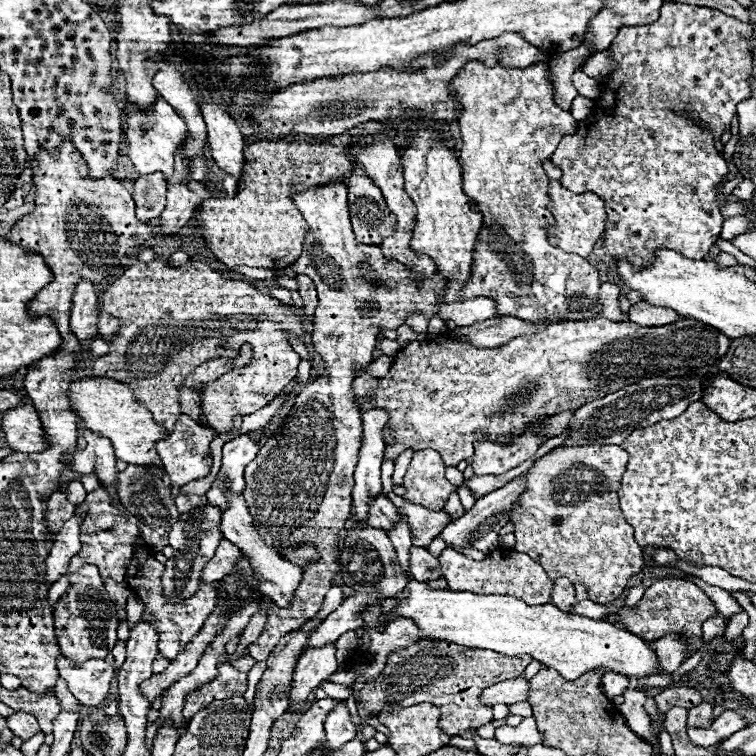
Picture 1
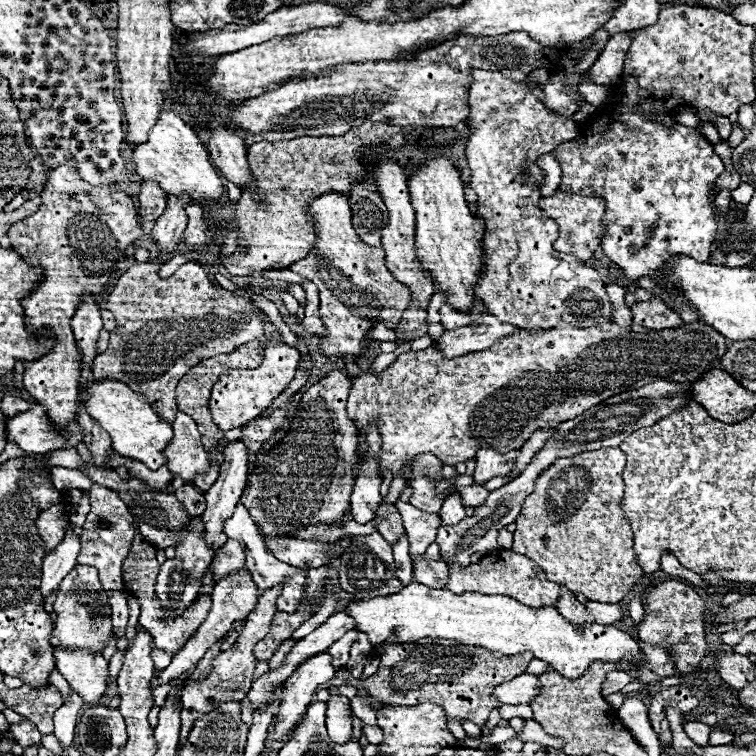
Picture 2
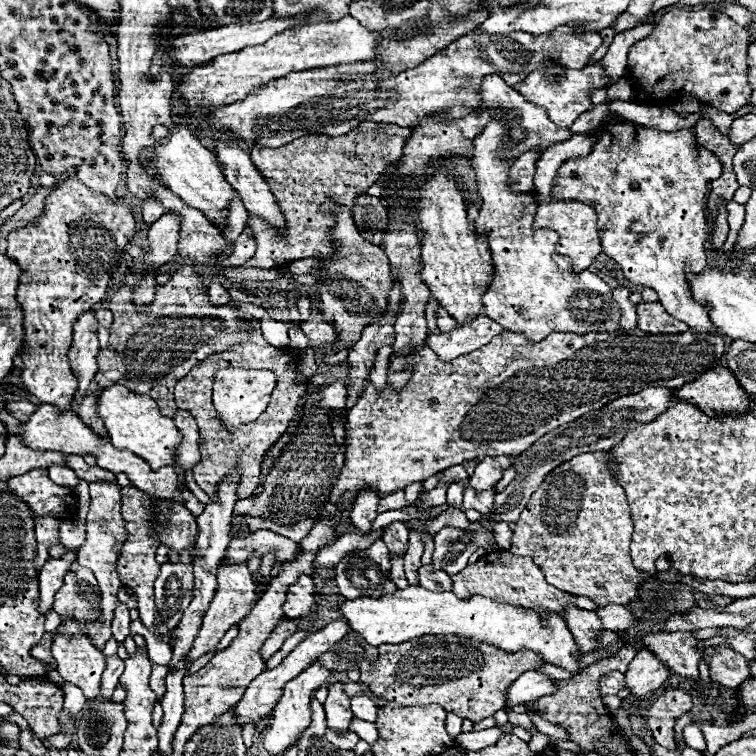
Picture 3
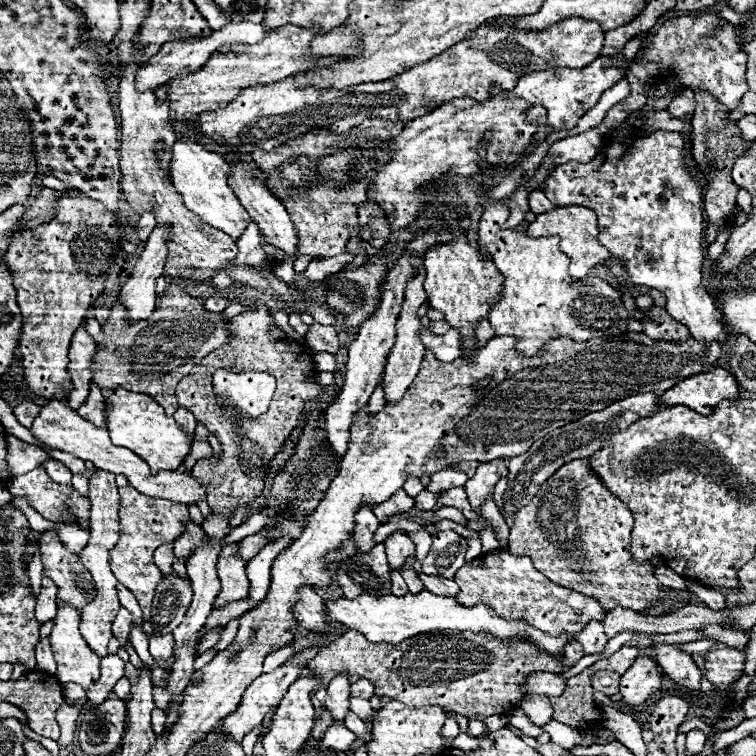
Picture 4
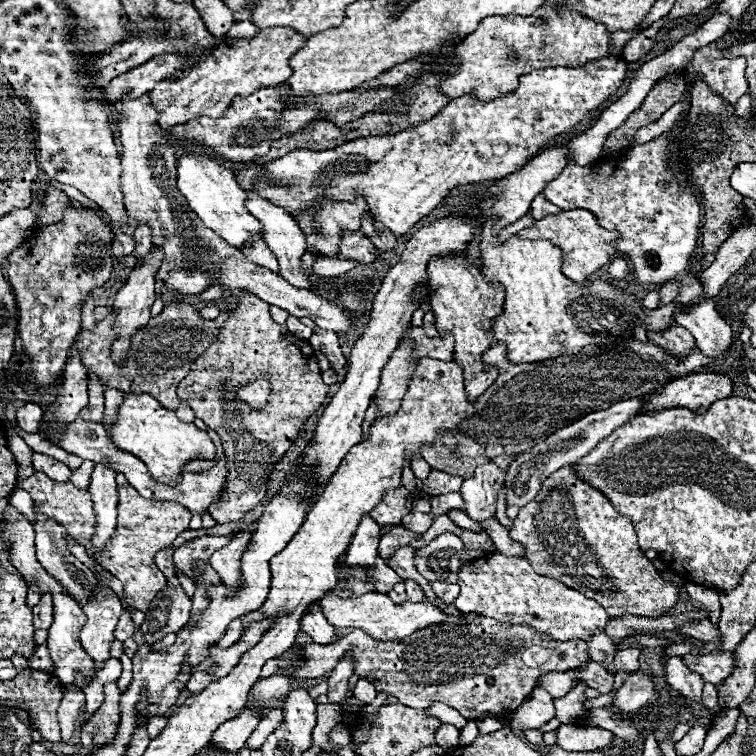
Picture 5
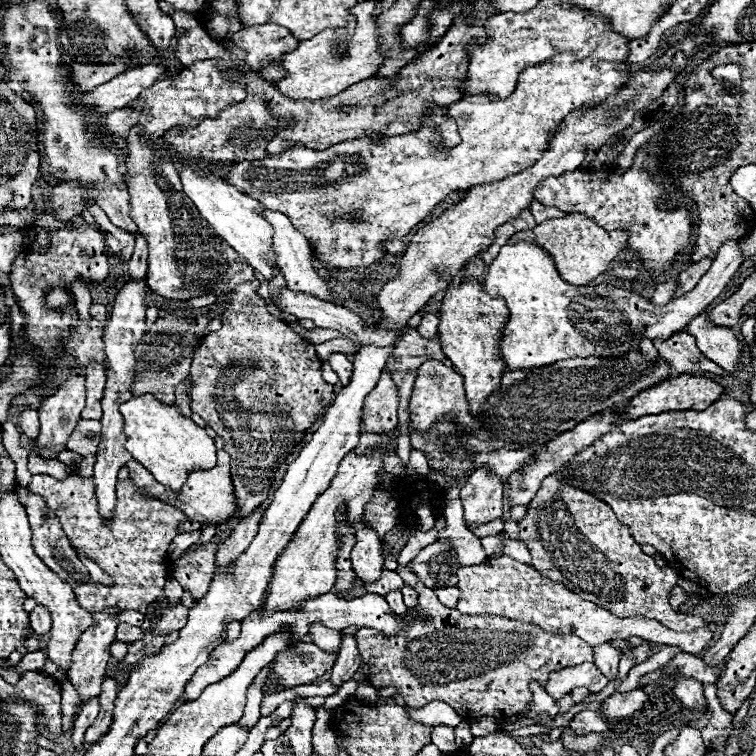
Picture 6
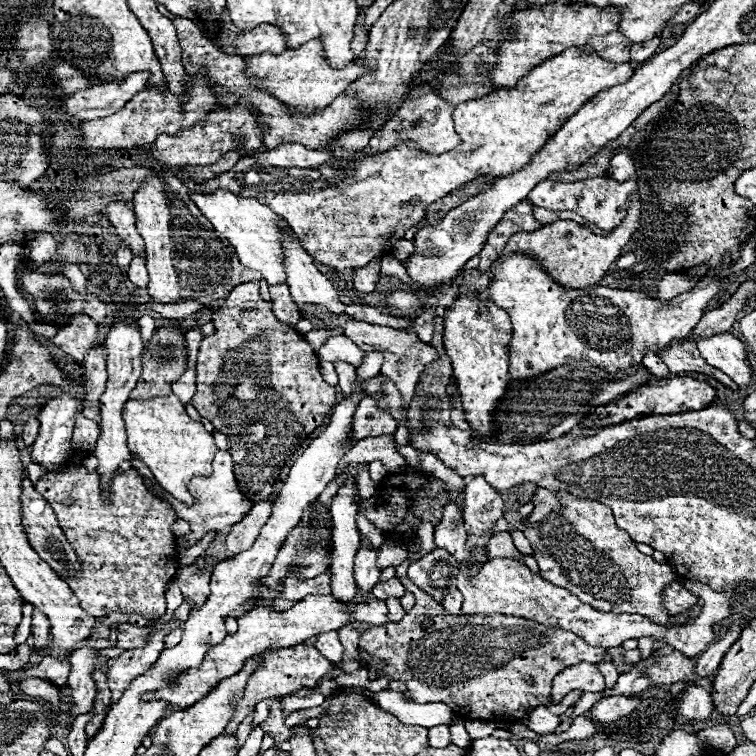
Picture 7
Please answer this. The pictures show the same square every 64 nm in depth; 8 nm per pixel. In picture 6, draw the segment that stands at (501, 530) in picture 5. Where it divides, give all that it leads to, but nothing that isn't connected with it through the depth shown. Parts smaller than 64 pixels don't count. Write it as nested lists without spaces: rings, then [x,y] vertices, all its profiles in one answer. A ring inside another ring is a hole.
[[[510,538],[505,539],[503,542],[503,553],[514,560],[520,560],[520,562],[531,565],[532,558],[530,552],[526,545],[521,541]]]

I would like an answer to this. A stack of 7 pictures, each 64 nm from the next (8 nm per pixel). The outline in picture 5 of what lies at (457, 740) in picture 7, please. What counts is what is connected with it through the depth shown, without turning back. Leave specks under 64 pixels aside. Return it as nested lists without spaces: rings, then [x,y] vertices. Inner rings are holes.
[[[468,722],[468,724],[460,730],[460,740],[462,740],[464,744],[472,744],[476,736],[478,736],[478,724],[476,724],[476,722]]]

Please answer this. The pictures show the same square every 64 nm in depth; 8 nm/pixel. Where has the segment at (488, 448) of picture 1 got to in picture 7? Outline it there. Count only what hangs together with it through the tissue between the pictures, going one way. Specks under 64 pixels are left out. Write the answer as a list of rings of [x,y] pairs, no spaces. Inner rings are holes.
[[[474,476],[464,488],[464,522],[468,532],[468,546],[486,546],[492,536],[492,526],[502,518],[502,494],[498,494],[484,476]]]

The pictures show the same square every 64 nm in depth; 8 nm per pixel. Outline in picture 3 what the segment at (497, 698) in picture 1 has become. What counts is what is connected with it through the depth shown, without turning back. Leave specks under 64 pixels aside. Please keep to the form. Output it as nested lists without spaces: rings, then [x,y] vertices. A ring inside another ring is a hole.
[[[536,670],[524,672],[506,690],[506,706],[508,708],[524,706],[526,702],[534,702],[536,698],[552,692],[554,692],[554,682],[550,680],[550,676],[540,674]]]

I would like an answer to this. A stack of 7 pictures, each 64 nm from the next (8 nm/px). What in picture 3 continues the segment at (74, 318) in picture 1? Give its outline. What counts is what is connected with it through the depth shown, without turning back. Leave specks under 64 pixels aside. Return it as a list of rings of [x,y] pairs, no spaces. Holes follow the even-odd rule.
[[[84,312],[74,322],[74,340],[72,340],[72,348],[68,356],[70,356],[72,370],[78,378],[78,392],[74,398],[76,404],[80,404],[82,396],[90,388],[92,378],[96,374],[96,356],[100,352],[98,336],[96,336],[98,326],[100,322],[94,312]]]

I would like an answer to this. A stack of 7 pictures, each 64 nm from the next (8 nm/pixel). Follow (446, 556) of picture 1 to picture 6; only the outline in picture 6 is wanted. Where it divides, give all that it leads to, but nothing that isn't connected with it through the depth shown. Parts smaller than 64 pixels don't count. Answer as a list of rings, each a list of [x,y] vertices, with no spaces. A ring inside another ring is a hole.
[[[508,556],[488,558],[476,566],[460,566],[458,568],[458,588],[462,592],[456,608],[462,614],[482,614],[482,616],[504,616],[510,620],[522,620],[540,626],[552,634],[574,634],[588,642],[590,646],[598,646],[602,642],[626,640],[630,636],[646,638],[654,644],[680,646],[688,654],[698,654],[710,642],[710,630],[694,630],[694,632],[674,632],[656,620],[648,620],[642,616],[618,618],[608,610],[602,610],[594,602],[582,600],[578,594],[562,586],[560,582],[548,580],[540,576],[532,566],[512,560]]]

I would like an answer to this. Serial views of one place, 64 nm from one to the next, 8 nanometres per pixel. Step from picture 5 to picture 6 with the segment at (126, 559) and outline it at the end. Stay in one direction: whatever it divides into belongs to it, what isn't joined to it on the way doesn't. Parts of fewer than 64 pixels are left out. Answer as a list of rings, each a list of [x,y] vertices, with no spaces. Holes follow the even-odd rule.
[[[72,472],[66,480],[56,480],[48,474],[34,474],[28,490],[44,498],[48,508],[58,516],[72,546],[94,560],[116,580],[114,588],[96,584],[92,580],[84,582],[76,590],[76,598],[84,610],[100,612],[108,606],[118,606],[120,610],[134,608],[138,612],[146,612],[150,602],[164,596],[164,582],[168,578],[168,570],[164,568],[166,552],[172,538],[178,534],[178,526],[188,520],[182,510],[144,496],[138,488],[134,488],[132,480],[126,480],[118,482],[116,486],[118,502],[112,524],[104,526],[102,516],[98,514],[92,478],[78,478],[76,472]]]

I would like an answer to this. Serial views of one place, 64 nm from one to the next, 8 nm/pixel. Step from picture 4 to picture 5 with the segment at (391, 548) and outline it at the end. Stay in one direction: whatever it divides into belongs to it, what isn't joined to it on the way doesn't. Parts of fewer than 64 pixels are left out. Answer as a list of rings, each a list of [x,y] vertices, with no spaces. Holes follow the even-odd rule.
[[[400,546],[394,554],[392,554],[392,558],[388,560],[388,566],[400,576],[400,578],[410,578],[410,580],[416,580],[420,586],[422,586],[422,590],[424,590],[424,596],[426,598],[430,598],[430,600],[436,600],[436,594],[432,592],[432,588],[428,586],[428,580],[426,578],[422,578],[422,574],[418,574],[418,570],[414,568],[414,550],[412,550],[412,546]]]

